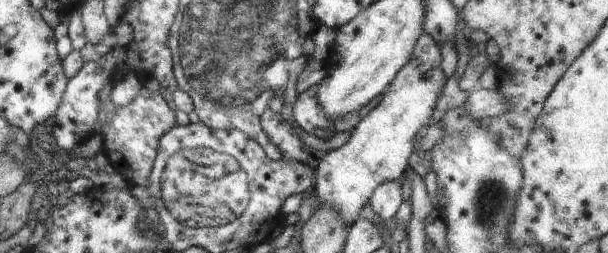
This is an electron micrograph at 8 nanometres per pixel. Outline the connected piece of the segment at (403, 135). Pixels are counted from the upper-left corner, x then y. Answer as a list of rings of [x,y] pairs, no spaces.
[[[428,33],[420,36],[415,57],[416,60],[407,63],[395,76],[395,82],[384,92],[380,103],[353,128],[348,142],[316,163],[314,194],[322,202],[321,206],[330,206],[349,227],[361,217],[362,208],[371,200],[376,187],[404,174],[414,150],[414,138],[434,112],[444,86],[444,74],[440,70],[442,54],[435,38]]]

